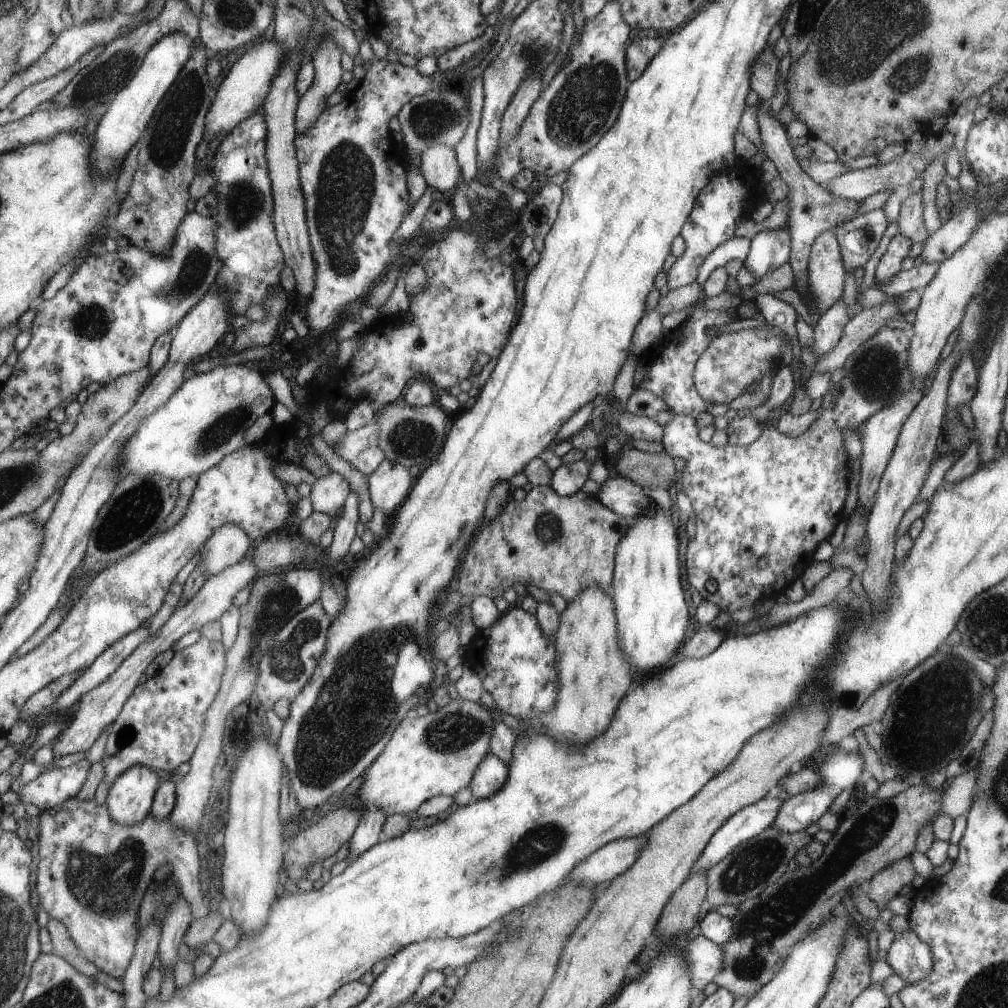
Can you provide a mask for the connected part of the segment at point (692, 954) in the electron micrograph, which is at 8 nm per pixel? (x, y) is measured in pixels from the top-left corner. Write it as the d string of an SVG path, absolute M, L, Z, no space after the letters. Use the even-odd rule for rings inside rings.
M698 935L684 943L686 958L690 962L690 977L697 992L701 991L722 968L723 951L721 946Z

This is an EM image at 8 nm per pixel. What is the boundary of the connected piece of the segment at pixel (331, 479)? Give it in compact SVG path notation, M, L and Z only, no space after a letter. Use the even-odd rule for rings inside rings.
M330 472L311 487L314 510L329 515L334 521L339 518L351 494L351 484L343 476Z

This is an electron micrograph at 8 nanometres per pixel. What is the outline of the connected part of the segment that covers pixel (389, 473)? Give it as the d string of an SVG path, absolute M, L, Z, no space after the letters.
M387 458L369 476L368 482L373 507L384 510L389 516L393 516L393 512L404 501L411 488L407 468Z

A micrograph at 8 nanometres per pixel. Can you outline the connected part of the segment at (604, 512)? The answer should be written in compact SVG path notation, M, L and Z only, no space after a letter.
M534 485L526 492L523 500L515 501L509 498L499 514L475 534L463 555L463 564L459 566L455 589L462 595L485 595L493 599L502 595L510 596L511 586L516 582L523 586L531 583L549 595L559 594L566 604L589 585L611 594L614 554L618 542L624 536L626 522L623 515L618 515L594 495L588 495L581 489L571 496L563 497L555 494L549 485Z

